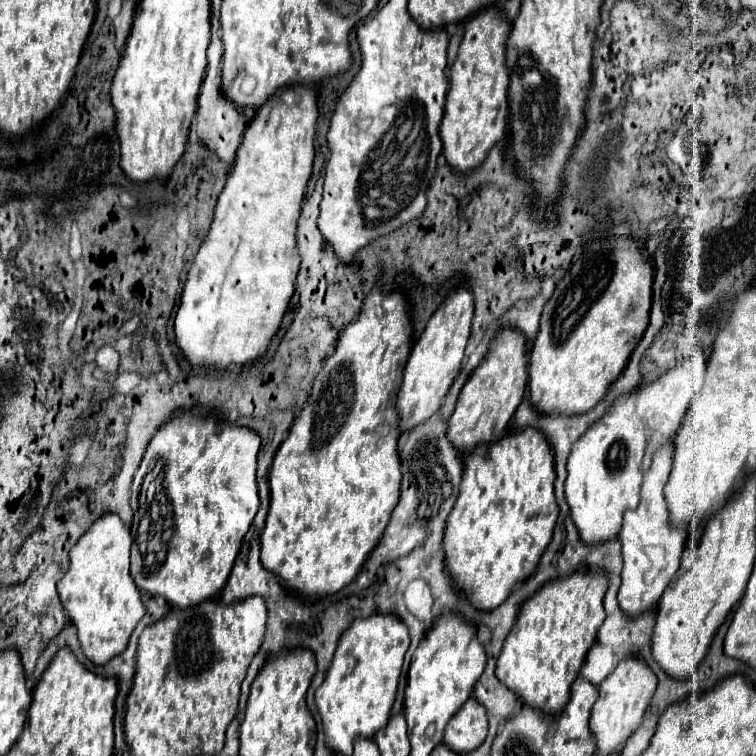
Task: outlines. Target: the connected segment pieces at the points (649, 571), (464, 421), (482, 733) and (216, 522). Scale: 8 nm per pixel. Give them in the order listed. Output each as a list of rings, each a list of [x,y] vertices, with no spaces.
[[[660,447],[654,453],[650,469],[646,471],[640,505],[634,511],[624,513],[622,531],[618,535],[622,543],[622,557],[624,557],[618,603],[626,615],[640,615],[654,609],[682,561],[682,551],[690,529],[674,529],[668,523],[664,485],[668,483],[670,471],[672,471],[672,449]]]
[[[516,329],[500,331],[500,335],[492,341],[486,359],[476,367],[476,371],[462,387],[456,411],[448,421],[446,437],[454,447],[458,447],[460,453],[470,453],[468,449],[474,449],[478,445],[490,445],[502,439],[502,433],[506,431],[516,407],[524,397],[524,389],[528,383],[526,369],[528,359],[526,359],[526,341],[522,333]]]
[[[468,699],[466,705],[462,705],[462,709],[448,721],[444,743],[452,751],[466,755],[476,747],[480,747],[486,735],[488,735],[486,709],[478,705],[478,701]]]
[[[178,411],[172,415],[170,421],[166,421],[158,433],[152,437],[144,459],[140,463],[140,469],[136,471],[134,483],[132,483],[132,511],[134,511],[134,521],[132,521],[132,551],[130,551],[130,573],[138,585],[138,589],[148,591],[152,595],[160,595],[164,597],[170,605],[180,607],[180,609],[188,609],[194,607],[202,601],[212,599],[214,595],[218,595],[222,591],[222,587],[228,581],[228,575],[232,571],[234,559],[240,551],[240,543],[260,507],[260,499],[258,499],[258,487],[256,487],[256,457],[260,451],[260,441],[258,435],[250,429],[242,429],[238,425],[230,425],[226,421],[218,421],[212,417],[204,417],[198,411]]]

